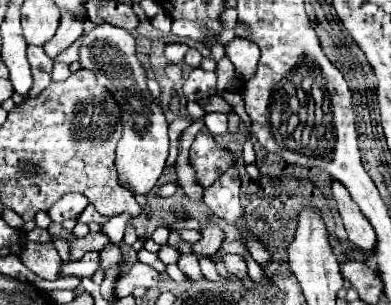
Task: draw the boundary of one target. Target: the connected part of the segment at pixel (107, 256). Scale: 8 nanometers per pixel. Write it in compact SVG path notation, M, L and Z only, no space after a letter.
M111 243L111 245L105 247L103 253L99 255L99 269L107 271L111 265L117 265L121 259L123 259L123 257L121 257L121 249L119 249L119 245Z

